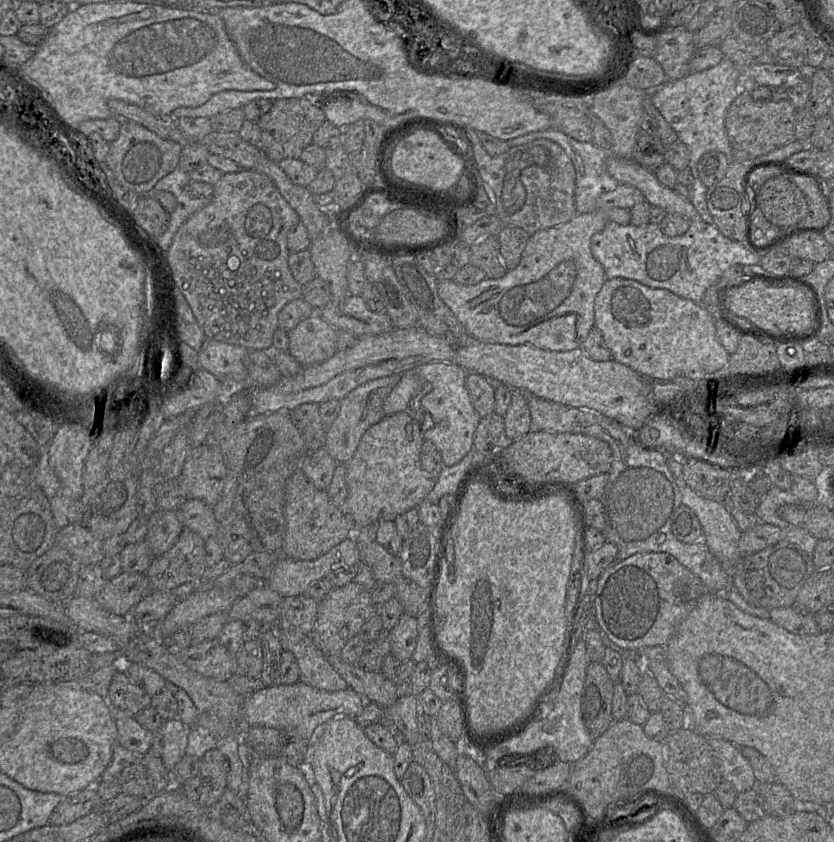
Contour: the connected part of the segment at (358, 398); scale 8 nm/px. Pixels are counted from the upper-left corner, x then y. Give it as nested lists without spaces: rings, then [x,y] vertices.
[[[392,374],[370,381],[357,389],[351,396],[344,399],[340,405],[340,412],[332,426],[326,430],[324,449],[338,463],[345,465],[353,457],[365,432],[386,417],[383,403],[387,396],[400,381],[401,374]]]

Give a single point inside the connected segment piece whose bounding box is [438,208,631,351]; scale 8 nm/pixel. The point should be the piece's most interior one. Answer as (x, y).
(547, 301)

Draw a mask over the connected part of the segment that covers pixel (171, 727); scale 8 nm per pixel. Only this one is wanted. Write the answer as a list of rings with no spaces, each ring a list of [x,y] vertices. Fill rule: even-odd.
[[[179,719],[165,721],[162,724],[162,754],[161,760],[168,771],[186,756],[186,747],[190,727]]]

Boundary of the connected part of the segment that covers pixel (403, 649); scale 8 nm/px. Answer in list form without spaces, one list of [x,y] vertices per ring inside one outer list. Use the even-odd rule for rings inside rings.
[[[404,613],[397,625],[389,631],[389,638],[391,641],[391,654],[393,656],[401,662],[411,659],[418,639],[417,618]]]

